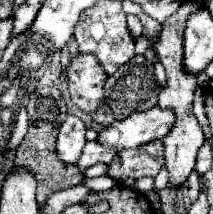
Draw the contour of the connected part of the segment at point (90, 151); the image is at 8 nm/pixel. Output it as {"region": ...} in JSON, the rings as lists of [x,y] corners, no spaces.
{"region":[[[89,141],[89,143],[85,145],[85,149],[83,149],[79,161],[77,161],[77,167],[79,167],[81,171],[85,171],[85,169],[93,167],[93,165],[99,163],[99,161],[109,163],[109,161],[113,161],[113,157],[115,157],[113,149],[103,149],[103,145],[97,145],[97,141]]]}

